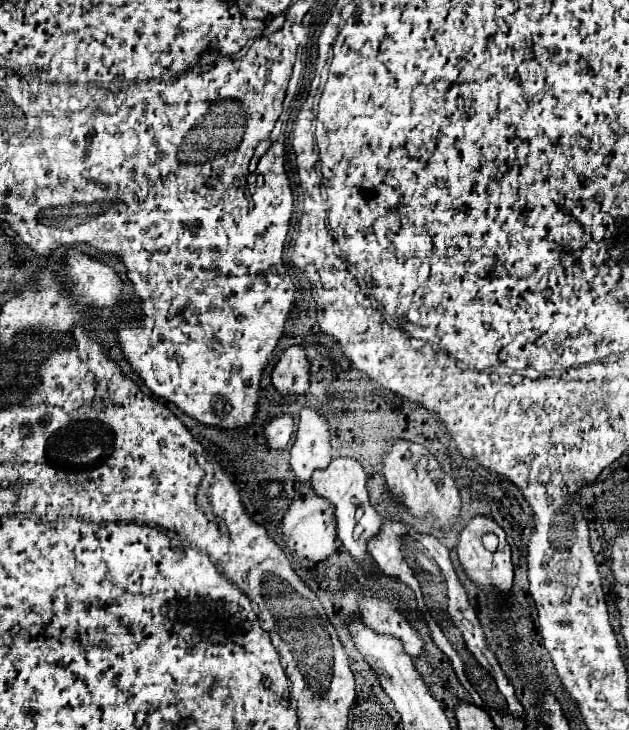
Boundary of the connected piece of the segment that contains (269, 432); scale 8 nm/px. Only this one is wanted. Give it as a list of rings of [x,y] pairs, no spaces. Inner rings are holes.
[[[280,413],[274,417],[268,417],[268,421],[262,425],[262,435],[268,443],[268,447],[286,447],[292,437],[292,415]]]

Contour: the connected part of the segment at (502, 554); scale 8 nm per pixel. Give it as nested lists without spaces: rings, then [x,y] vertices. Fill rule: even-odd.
[[[476,515],[472,517],[466,527],[460,531],[458,535],[458,557],[460,557],[460,563],[464,567],[464,571],[468,573],[468,577],[478,585],[478,587],[488,587],[488,585],[494,585],[500,595],[508,595],[510,587],[512,587],[512,561],[510,561],[510,545],[504,537],[504,529],[492,519],[492,517],[486,517],[486,515]],[[486,531],[494,531],[498,535],[498,549],[496,551],[488,551],[484,545],[482,545],[482,533]]]

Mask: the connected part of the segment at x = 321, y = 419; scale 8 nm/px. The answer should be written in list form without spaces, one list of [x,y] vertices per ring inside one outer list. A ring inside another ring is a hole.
[[[306,405],[300,411],[300,423],[296,441],[290,449],[290,467],[294,469],[300,481],[310,481],[312,471],[326,467],[332,459],[330,447],[330,425],[328,417],[320,413],[316,407]]]

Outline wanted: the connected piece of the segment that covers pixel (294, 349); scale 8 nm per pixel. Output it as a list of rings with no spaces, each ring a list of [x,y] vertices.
[[[304,345],[288,347],[272,371],[274,387],[284,393],[306,393],[310,387],[310,361]]]

